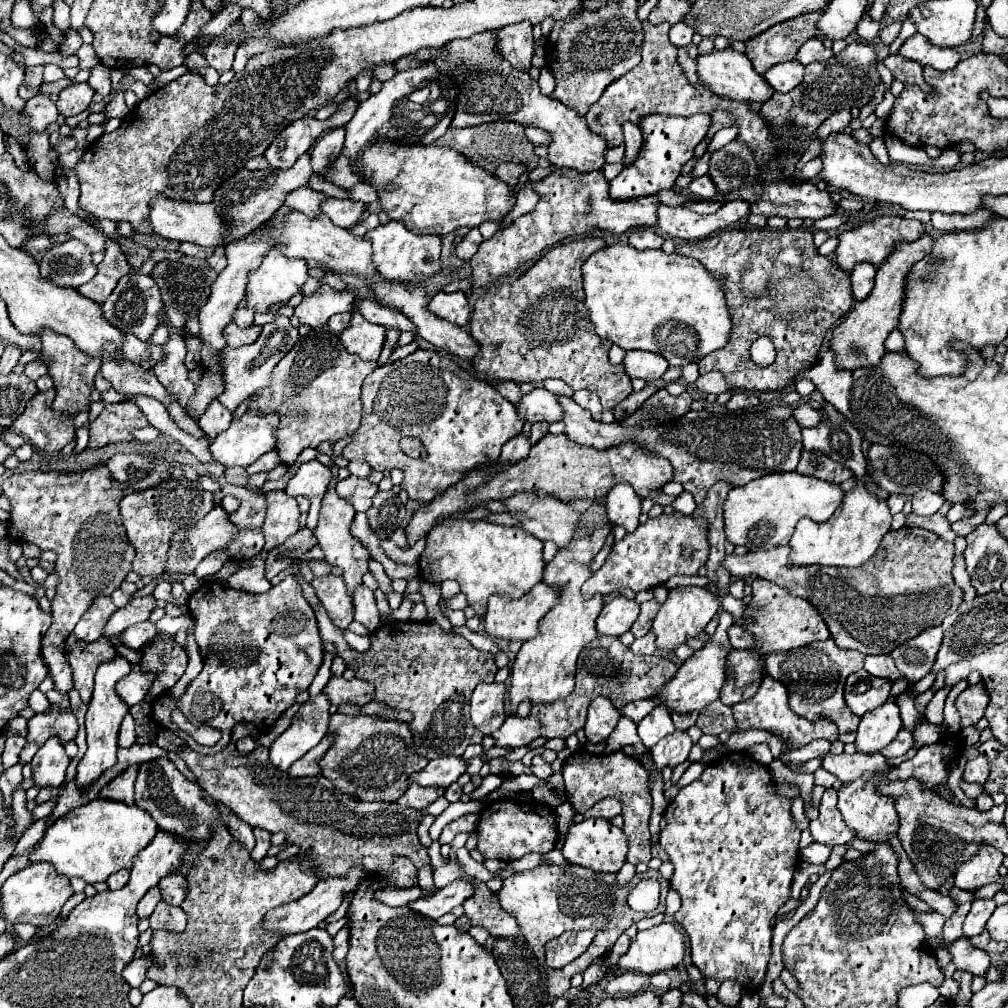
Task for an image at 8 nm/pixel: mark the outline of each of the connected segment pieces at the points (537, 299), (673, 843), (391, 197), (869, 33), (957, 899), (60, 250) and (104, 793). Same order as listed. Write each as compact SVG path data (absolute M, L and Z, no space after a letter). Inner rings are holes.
M578 238L568 244L560 244L550 248L526 274L518 278L508 278L498 286L492 286L482 298L476 300L474 312L470 316L470 332L480 344L480 352L474 358L474 370L486 374L496 380L512 380L516 384L522 382L544 382L546 378L560 378L572 390L590 390L600 396L604 408L614 408L624 398L632 394L630 378L626 376L622 366L614 366L608 360L610 342L606 338L596 336L594 324L590 322L590 312L584 304L582 290L582 264L588 256L600 248L604 248L602 238Z
M726 754L726 756L718 758L716 762L710 762L704 768L704 772L700 774L698 780L694 780L692 784L680 788L680 792L676 794L676 798L664 810L664 818L666 818L668 824L662 830L662 834L660 834L660 846L670 854L670 862L676 868L670 884L682 896L682 906L674 914L674 920L688 932L694 966L700 968L700 972L704 974L704 978L716 978L716 980L732 978L732 980L742 982L744 986L750 986L750 990L758 990L760 988L760 984L762 984L762 980L766 976L768 960L770 960L770 938L772 938L770 920L776 916L778 908L786 904L786 900L790 896L790 882L792 882L794 870L798 866L800 830L794 824L794 818L792 818L792 810L790 808L792 808L792 800L776 794L776 782L774 782L768 766L764 766L764 764L752 760L750 756L744 756L744 754Z
M376 138L358 160L352 162L352 168L356 168L362 174L362 180L372 184L378 190L378 204L382 210L390 216L390 220L404 222L410 232L416 234L436 234L444 236L460 226L478 228L486 220L500 222L516 204L516 198L512 196L512 190L508 184L502 184L494 174L488 174L482 170L476 162L466 160L462 154L458 154L454 148L440 148L440 146L406 146L396 144L388 138ZM388 184L394 184L394 190L386 190Z
M870 6L866 8L864 15L856 27L858 35L867 41L874 39L880 32L880 23L870 18L868 15L869 9Z
M953 887L949 892L949 896L954 900L955 903L961 905L966 902L971 902L974 898L974 891L965 891L957 887Z
M80 240L54 244L40 260L40 274L54 284L80 288L96 276L92 252Z
M138 766L126 768L120 776L110 780L100 790L100 796L102 798L110 798L110 800L120 800L124 804L134 804L134 780L136 780L136 772L138 772Z

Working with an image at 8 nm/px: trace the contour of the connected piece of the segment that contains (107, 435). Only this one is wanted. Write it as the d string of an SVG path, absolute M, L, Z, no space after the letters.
M124 400L118 404L106 404L100 416L90 422L88 450L102 448L112 442L130 442L134 440L132 430L146 426L148 420L134 402Z

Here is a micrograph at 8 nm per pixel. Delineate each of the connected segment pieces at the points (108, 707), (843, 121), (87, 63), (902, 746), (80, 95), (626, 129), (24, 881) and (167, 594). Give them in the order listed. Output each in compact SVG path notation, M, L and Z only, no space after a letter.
M116 656L110 662L102 662L96 670L96 682L94 682L94 694L92 700L88 704L88 712L86 712L86 738L88 738L88 752L86 756L80 760L78 764L78 774L76 774L76 784L80 788L88 788L106 768L110 768L116 762L116 752L118 752L118 730L122 724L122 718L128 714L128 706L124 704L124 700L120 700L120 696L116 696L116 682L130 674L132 664L122 658Z
M844 110L834 112L834 114L818 128L818 132L816 132L818 140L824 140L824 136L830 136L830 132L842 132L842 130L848 126L850 120L852 120L850 112L844 112Z
M83 44L77 51L76 54L79 58L79 69L91 69L93 68L97 63L100 62L100 59L98 58L94 48L92 45Z
M900 728L898 736L886 748L882 748L880 754L886 758L894 758L894 756L906 754L906 750L910 750L910 748L912 748L912 732L908 732L906 728Z
M84 82L84 84L70 84L68 88L64 88L60 94L58 94L58 110L62 116L74 116L74 114L80 114L84 110L88 110L88 104L92 102L92 96L94 96L94 88Z
M624 122L622 124L622 132L624 132L624 144L626 144L626 160L624 160L624 166L628 166L640 152L640 146L642 146L642 132L636 124L630 124L630 122Z
M30 864L28 868L10 876L2 886L2 914L8 922L28 922L32 926L52 924L64 906L64 902L74 894L70 880L60 876L52 864Z
M158 582L154 588L154 598L168 602L168 604L176 604L174 596L172 596L172 584L170 582Z

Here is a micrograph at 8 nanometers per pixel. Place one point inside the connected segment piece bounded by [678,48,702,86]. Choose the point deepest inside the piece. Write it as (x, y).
(688, 65)

